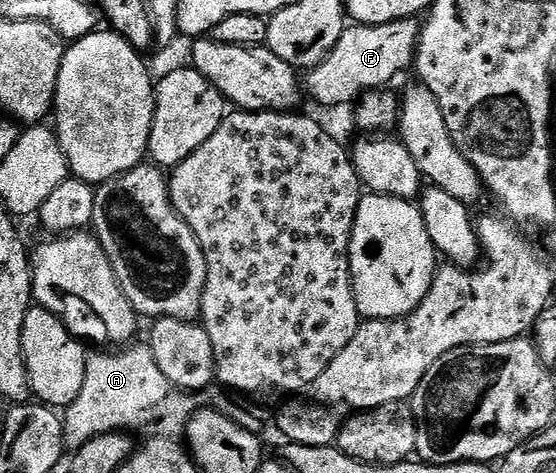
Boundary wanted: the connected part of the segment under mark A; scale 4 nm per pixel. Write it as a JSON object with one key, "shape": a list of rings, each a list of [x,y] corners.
{"shape":[[[128,344],[117,354],[88,354],[86,380],[82,380],[82,392],[78,400],[71,402],[63,411],[64,445],[69,451],[82,449],[99,434],[152,430],[157,438],[179,439],[188,429],[188,421],[201,408],[211,408],[237,422],[246,432],[263,435],[264,422],[251,414],[244,406],[231,402],[227,393],[216,388],[189,392],[172,386],[158,364],[154,364],[152,349],[146,344]]]}

